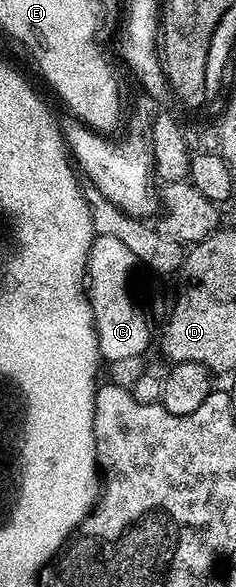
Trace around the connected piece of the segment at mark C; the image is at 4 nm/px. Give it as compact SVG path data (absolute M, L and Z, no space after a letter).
M95 236L87 259L87 299L93 309L99 356L107 362L143 356L150 343L148 319L145 313L134 305L134 297L130 291L134 269L137 267L135 254L129 252L129 248L116 237Z

